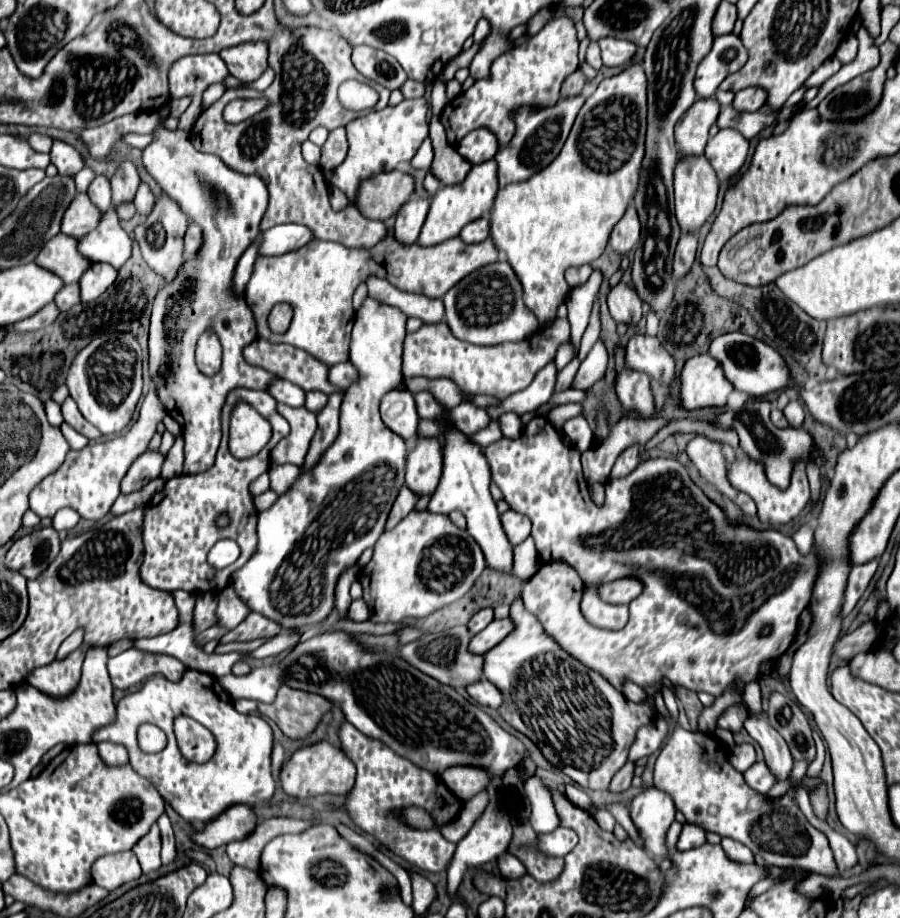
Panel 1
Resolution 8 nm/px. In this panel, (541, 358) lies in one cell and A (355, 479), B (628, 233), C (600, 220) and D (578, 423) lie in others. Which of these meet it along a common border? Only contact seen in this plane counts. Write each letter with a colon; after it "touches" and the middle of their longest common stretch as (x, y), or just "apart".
A: touches (401, 356)
B: apart
C: touches (550, 324)
D: apart

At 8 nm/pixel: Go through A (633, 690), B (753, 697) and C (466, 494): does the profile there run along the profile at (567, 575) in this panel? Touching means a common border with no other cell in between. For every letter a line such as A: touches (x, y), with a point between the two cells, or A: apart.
A: touches (630, 680)
B: touches (750, 682)
C: touches (488, 465)

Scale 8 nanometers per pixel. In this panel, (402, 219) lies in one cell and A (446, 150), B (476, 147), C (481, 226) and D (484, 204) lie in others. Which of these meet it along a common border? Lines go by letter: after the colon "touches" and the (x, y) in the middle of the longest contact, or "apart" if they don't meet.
A: apart
B: apart
C: apart
D: touches (424, 220)

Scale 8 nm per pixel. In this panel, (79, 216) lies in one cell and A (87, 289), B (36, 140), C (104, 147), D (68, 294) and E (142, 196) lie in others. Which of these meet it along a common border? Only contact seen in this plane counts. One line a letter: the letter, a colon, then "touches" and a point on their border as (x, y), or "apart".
A: apart
B: apart
C: apart
D: apart
E: apart

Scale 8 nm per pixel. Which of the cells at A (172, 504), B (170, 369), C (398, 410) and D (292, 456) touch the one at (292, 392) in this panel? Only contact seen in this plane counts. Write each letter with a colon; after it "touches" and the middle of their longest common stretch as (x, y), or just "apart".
A: touches (272, 396)
B: touches (271, 383)
C: apart
D: touches (290, 406)

